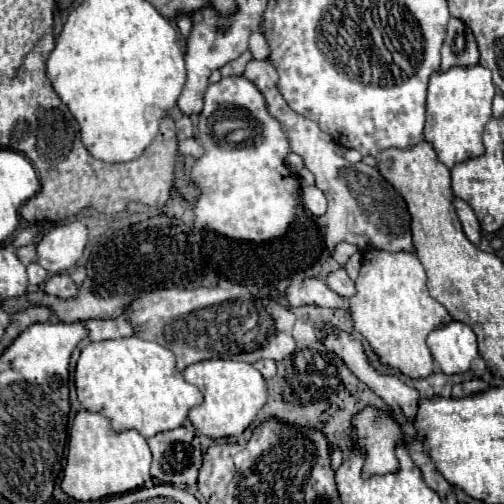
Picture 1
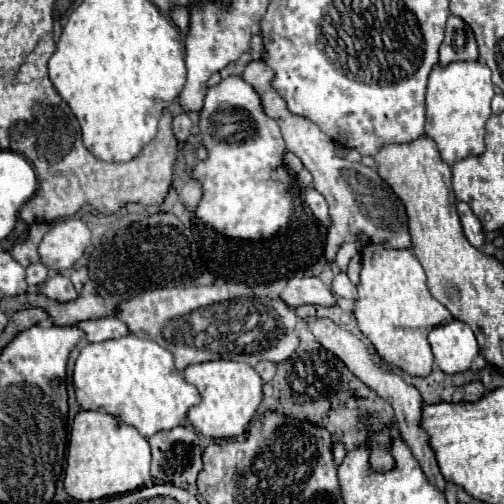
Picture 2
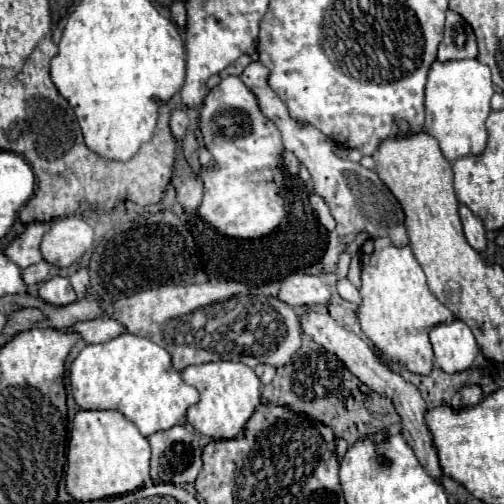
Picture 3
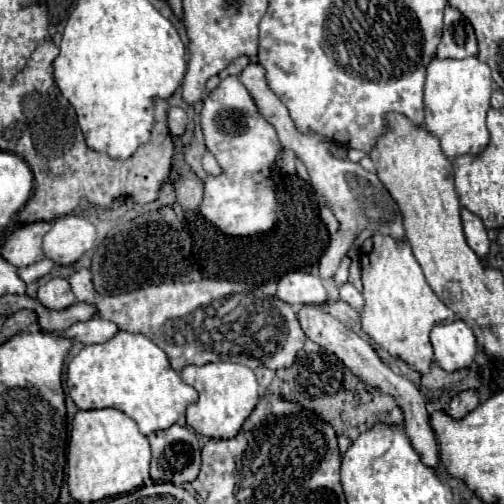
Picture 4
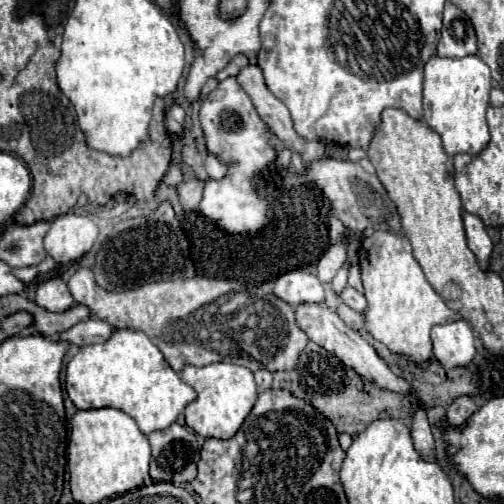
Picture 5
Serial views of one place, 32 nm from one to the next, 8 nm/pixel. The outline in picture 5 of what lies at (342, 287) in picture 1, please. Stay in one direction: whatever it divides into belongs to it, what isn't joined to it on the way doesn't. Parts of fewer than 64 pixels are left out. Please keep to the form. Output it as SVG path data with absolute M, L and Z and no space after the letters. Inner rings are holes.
M346 286L342 292L340 292L340 298L356 312L364 312L364 308L368 306L366 300L364 300L364 294L360 294L358 290L354 290L352 286Z

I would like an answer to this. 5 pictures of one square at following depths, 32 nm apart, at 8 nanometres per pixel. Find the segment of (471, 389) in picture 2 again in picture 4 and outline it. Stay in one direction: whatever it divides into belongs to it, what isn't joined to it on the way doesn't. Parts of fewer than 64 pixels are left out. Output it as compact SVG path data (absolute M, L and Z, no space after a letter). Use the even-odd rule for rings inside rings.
M464 390L460 394L456 394L452 400L450 400L450 406L448 406L448 412L450 416L454 418L462 418L464 414L468 414L470 410L474 410L478 406L478 392L476 390Z

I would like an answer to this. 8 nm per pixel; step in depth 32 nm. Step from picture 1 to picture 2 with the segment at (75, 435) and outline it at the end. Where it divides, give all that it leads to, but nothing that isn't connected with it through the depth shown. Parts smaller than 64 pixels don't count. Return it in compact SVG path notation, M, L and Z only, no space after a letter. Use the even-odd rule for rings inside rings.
M80 410L74 418L64 490L74 500L100 500L124 492L132 492L150 482L150 446L144 436L132 426L120 424L114 416L102 412Z

